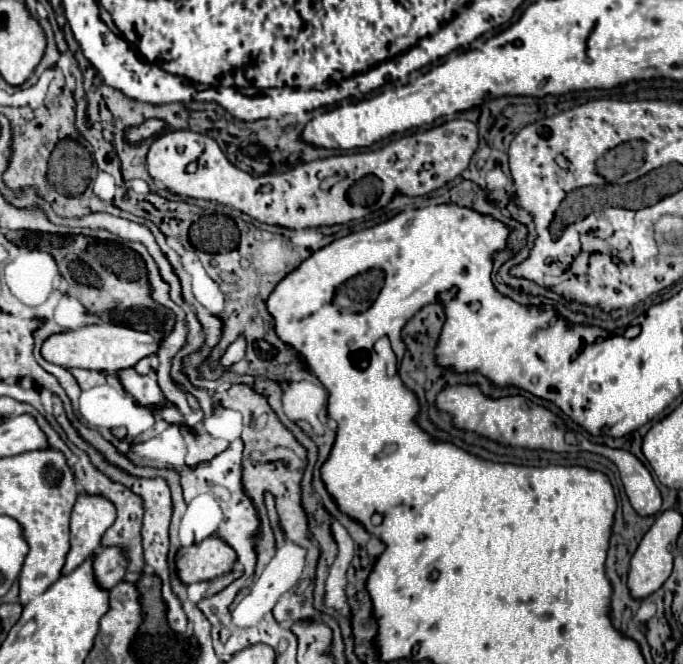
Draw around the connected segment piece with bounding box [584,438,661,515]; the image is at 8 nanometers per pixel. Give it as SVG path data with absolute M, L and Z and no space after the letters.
M585 438L584 441L586 441L586 451L601 453L603 457L611 459L619 467L627 497L639 515L657 515L659 513L661 493L659 493L649 469L631 451L609 449L606 445L596 444Z

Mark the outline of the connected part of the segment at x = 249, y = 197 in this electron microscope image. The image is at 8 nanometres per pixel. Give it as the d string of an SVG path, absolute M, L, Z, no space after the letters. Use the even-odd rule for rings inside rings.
M453 119L423 133L405 135L377 151L315 159L309 163L301 163L285 173L253 177L235 167L219 149L213 137L191 129L177 129L161 133L153 139L147 153L147 169L155 181L165 183L167 189L177 195L215 199L223 205L231 205L251 215L261 223L281 225L287 229L303 229L337 225L363 217L363 205L353 205L347 191L357 179L369 173L377 175L383 181L383 197L377 207L387 205L395 191L409 197L431 193L461 175L478 146L477 125L467 119ZM189 165L195 165L195 169L189 169Z

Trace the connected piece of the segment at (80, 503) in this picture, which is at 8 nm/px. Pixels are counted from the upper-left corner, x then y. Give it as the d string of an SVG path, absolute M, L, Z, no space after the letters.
M79 493L71 513L71 549L63 573L71 573L83 559L101 547L103 533L115 521L115 507L101 495Z

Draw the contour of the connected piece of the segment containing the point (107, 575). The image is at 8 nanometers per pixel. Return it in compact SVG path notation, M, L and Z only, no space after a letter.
M101 547L93 557L95 579L103 589L113 589L125 577L125 555L117 547Z

